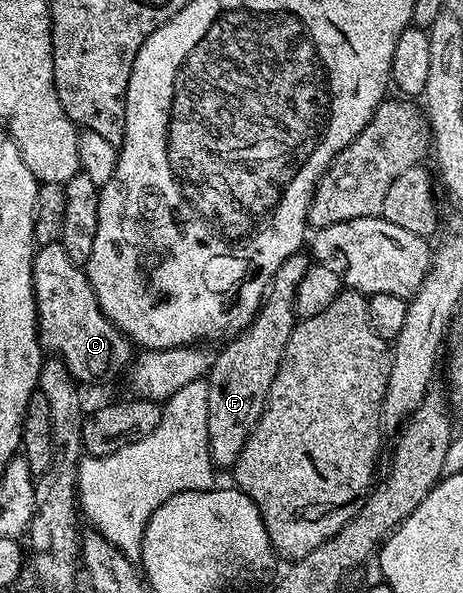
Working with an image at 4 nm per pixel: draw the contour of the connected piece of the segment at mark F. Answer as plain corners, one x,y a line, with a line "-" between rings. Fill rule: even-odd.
304,253
292,254
281,270
275,272
269,289
261,299
261,306
251,324
240,334
228,339
222,350
216,351
213,366
208,372
209,395
207,396
207,432
209,451
214,467
232,468
243,452
243,444
251,436
255,424
265,410
269,389
285,358
285,349
291,340
291,332
298,324
295,296
303,276
307,276
310,259

